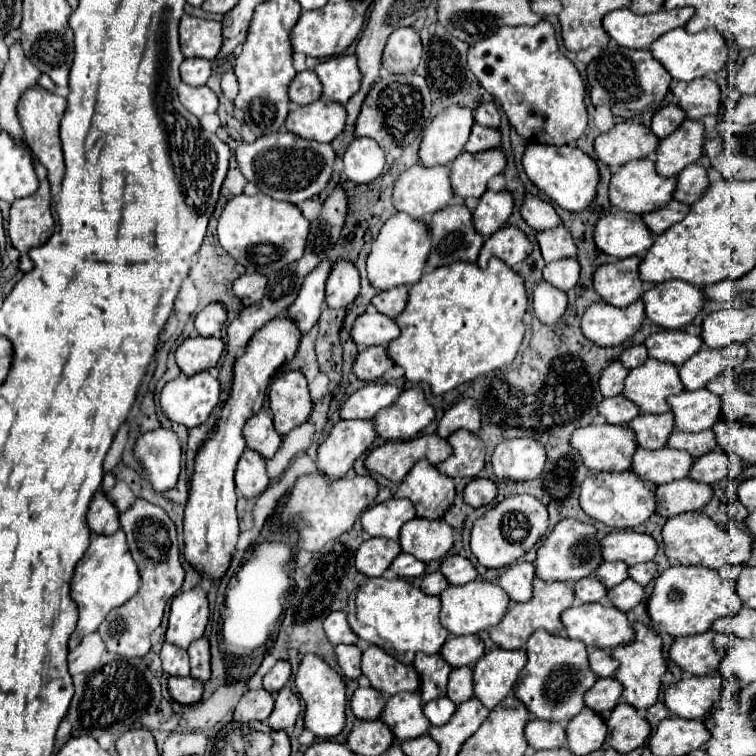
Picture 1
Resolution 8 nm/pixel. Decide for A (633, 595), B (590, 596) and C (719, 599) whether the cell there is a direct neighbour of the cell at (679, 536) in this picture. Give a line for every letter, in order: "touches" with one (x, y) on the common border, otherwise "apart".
A: apart
B: apart
C: touches (695, 565)

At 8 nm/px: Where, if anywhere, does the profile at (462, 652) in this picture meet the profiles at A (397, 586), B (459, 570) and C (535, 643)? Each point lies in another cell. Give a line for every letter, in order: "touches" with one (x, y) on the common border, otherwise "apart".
A: touches (443, 644)
B: apart
C: apart

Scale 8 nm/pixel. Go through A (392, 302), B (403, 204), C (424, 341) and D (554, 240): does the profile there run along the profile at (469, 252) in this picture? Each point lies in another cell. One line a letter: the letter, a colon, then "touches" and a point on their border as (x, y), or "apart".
A: apart
B: touches (445, 206)
C: touches (451, 263)
D: apart

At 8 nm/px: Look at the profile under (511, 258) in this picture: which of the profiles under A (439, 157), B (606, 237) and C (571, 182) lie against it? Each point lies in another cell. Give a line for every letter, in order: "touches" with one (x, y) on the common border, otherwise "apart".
A: apart
B: apart
C: apart

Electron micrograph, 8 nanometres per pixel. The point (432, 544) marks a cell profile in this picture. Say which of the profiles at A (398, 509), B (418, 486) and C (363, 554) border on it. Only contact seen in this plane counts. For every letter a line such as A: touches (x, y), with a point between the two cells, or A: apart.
A: touches (403, 525)
B: touches (428, 518)
C: touches (400, 546)

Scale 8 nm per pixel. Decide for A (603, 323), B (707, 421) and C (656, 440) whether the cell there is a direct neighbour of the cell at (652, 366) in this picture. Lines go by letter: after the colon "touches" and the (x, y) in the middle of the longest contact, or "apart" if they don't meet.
A: apart
B: touches (670, 396)
C: touches (655, 413)

